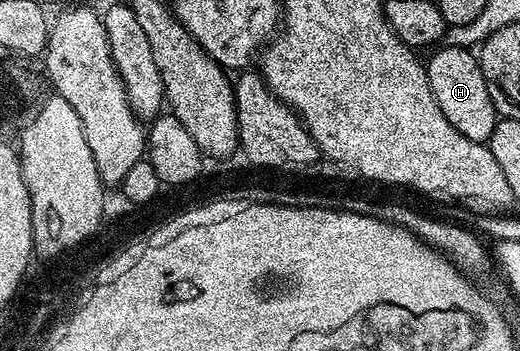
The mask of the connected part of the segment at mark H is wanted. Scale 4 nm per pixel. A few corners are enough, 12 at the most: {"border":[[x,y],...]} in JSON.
{"border":[[447,45],[425,61],[445,119],[490,142],[497,114],[478,56]]}

